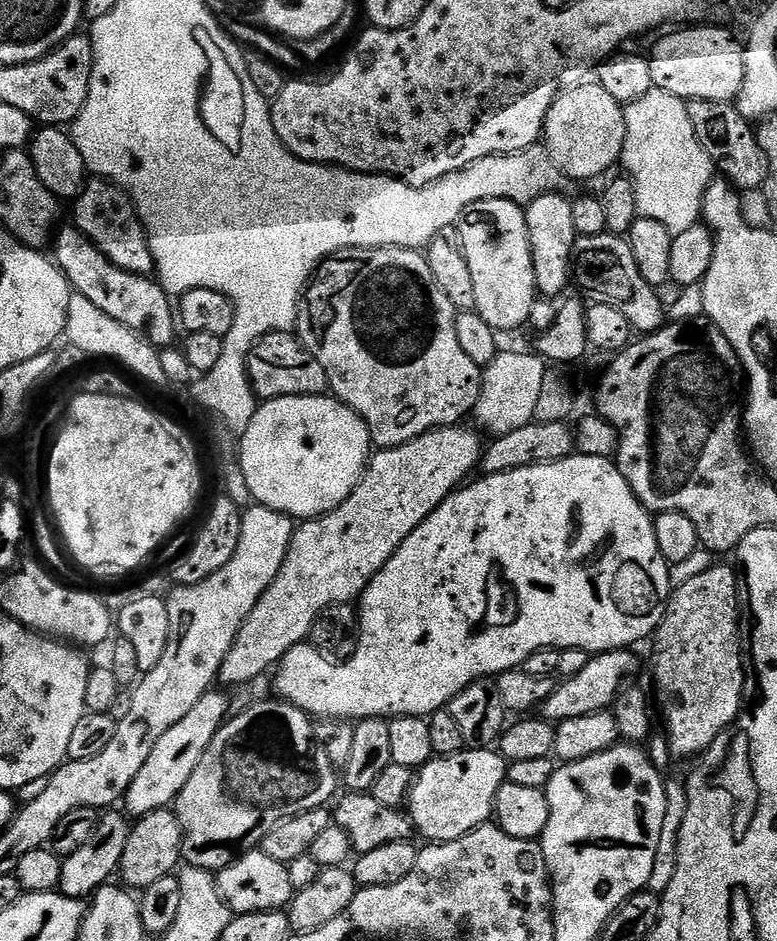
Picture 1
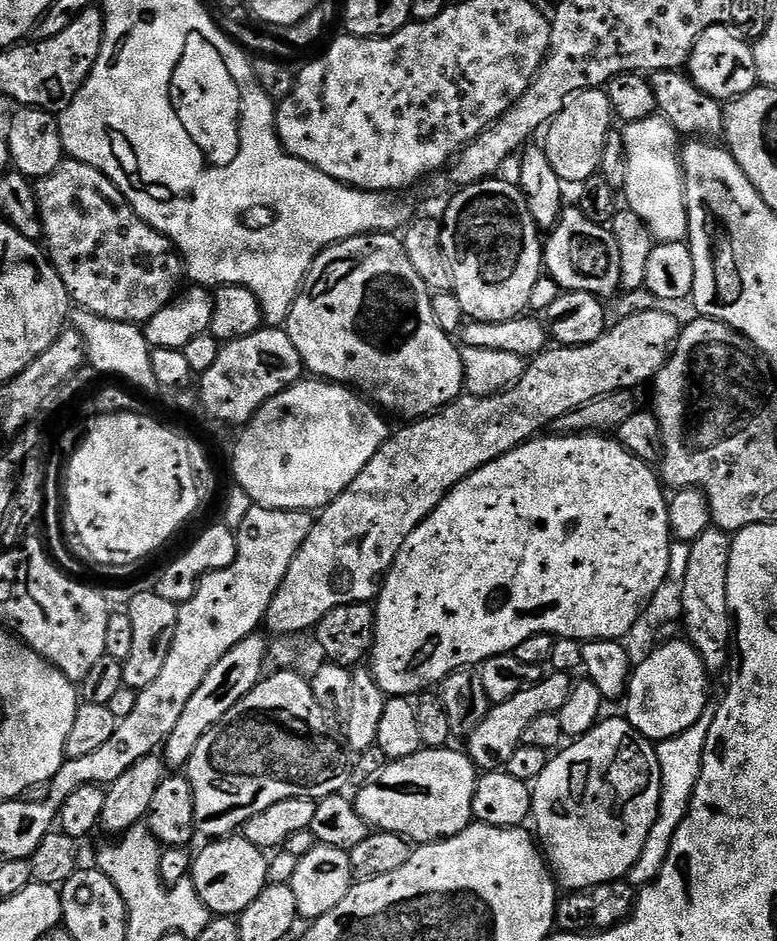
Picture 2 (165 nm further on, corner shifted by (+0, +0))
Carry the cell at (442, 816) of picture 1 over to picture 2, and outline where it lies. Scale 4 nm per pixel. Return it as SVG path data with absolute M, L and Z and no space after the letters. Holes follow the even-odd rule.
M449 746L447 748L421 748L420 751L410 754L410 758L402 758L401 760L394 760L389 762L379 774L374 777L369 784L363 785L359 789L360 792L357 796L354 796L354 803L356 809L367 823L376 830L381 832L393 832L399 836L404 836L413 845L419 846L421 844L433 844L435 840L441 838L447 838L450 836L457 836L462 830L466 830L469 824L473 823L474 817L472 814L472 807L474 806L474 790L476 789L476 782L478 779L478 769L476 763L472 761L467 751L460 750L460 752L455 752L455 747Z

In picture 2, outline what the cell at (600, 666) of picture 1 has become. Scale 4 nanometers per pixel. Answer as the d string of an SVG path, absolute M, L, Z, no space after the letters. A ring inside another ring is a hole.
M549 671L543 680L538 681L534 686L530 686L526 690L522 690L522 694L514 694L514 698L510 698L506 702L491 705L486 718L482 718L482 722L478 722L478 730L474 730L466 737L467 754L476 763L477 769L500 770L508 765L510 757L514 755L514 750L520 747L524 739L526 726L530 726L530 722L534 722L534 718L542 718L542 714L560 713L562 706L566 706L566 700L570 698L573 685L574 680L569 673Z

